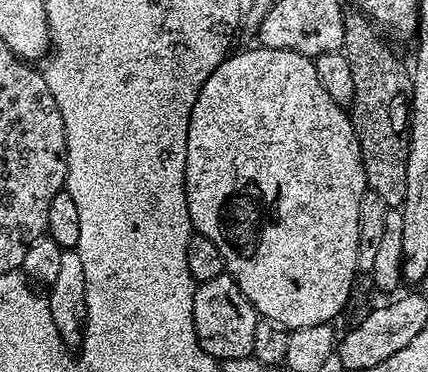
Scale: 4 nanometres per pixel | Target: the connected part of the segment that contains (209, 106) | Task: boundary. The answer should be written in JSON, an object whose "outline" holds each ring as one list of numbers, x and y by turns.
{"outline":[[263,47,255,48,244,49,241,53,233,52,231,55,225,57,223,63,210,75,210,79,206,79,206,83,202,83,202,91,198,91,198,99,194,103,194,111,190,111,190,127,188,128,188,138,186,139,186,175,184,176,184,186,186,187,186,203,190,211,192,227,195,232,206,235,206,239,212,240,214,247,218,247,218,251,222,251,222,259,224,260,226,272,236,280,238,287,242,291,242,295,246,295,248,302,255,307,257,314,263,320,273,321,275,325,280,325,289,331,301,329,302,327,327,325,335,322,335,317,347,307,348,296,352,293,352,280,358,277,358,270,356,268,356,260,358,259,358,207,362,203,362,195,368,189,368,180,364,174,364,164,362,163,360,148,358,147,358,139,354,135,352,118,346,112,345,106,334,103,334,99,330,99,329,93,324,90,322,83,318,80,318,71,316,70,316,63,313,58,307,57,306,55,298,55,298,51,265,49]]}

